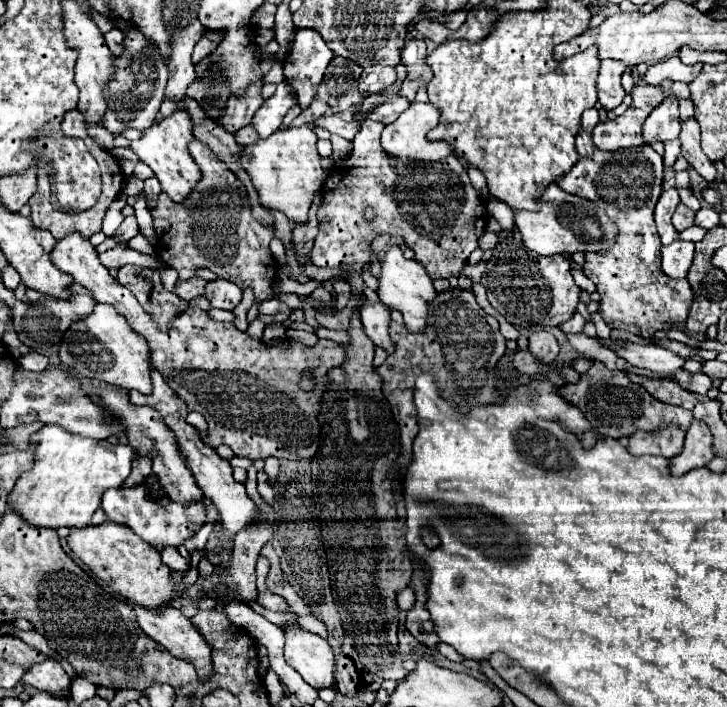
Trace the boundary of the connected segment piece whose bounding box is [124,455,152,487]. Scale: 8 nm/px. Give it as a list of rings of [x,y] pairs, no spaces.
[[[138,455],[132,463],[132,473],[128,475],[128,479],[124,481],[126,487],[132,487],[132,485],[138,485],[142,483],[142,479],[152,471],[152,459],[150,455]]]

